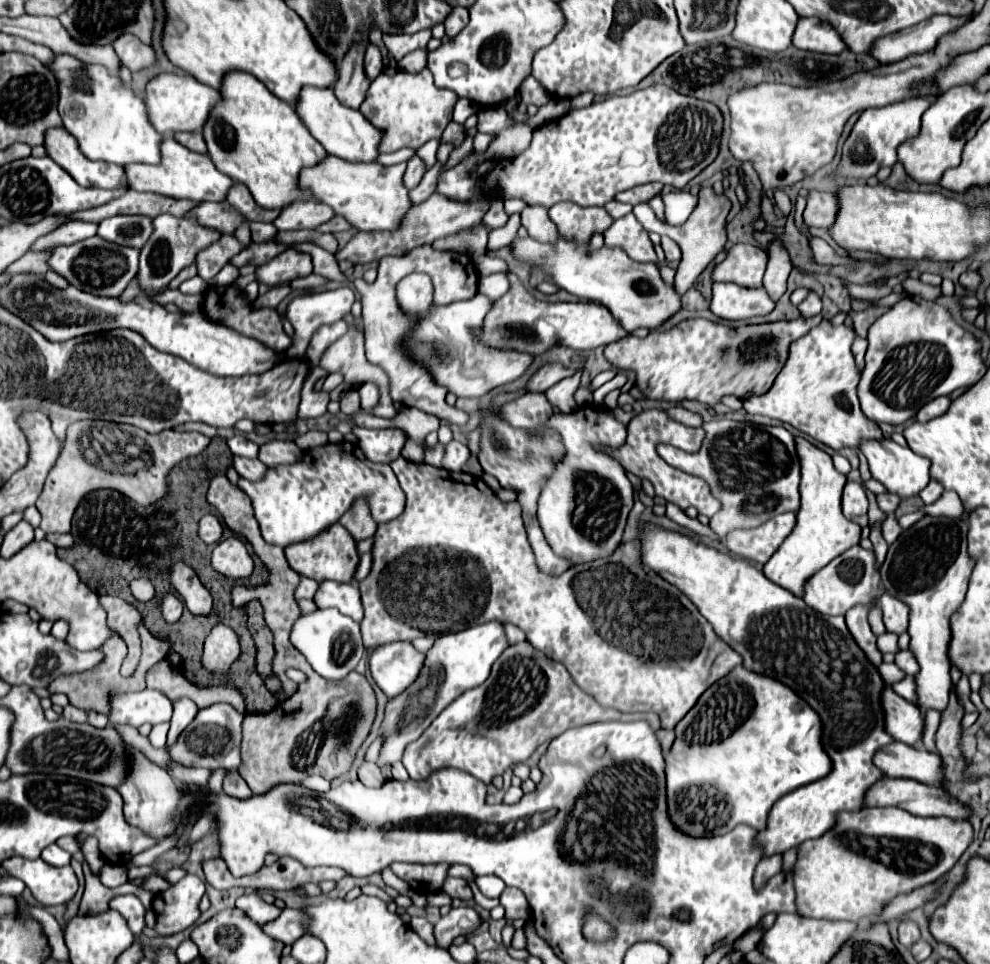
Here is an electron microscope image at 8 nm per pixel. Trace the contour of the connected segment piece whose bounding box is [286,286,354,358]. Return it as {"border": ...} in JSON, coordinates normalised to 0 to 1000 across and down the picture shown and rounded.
{"border":[[[352,297],[299,307],[289,320],[289,330],[297,338],[297,346],[299,346],[295,353],[295,361],[289,367],[293,371],[305,371],[311,353],[321,342],[321,338],[345,332],[345,328],[354,324],[356,313],[358,313],[358,305]]]}

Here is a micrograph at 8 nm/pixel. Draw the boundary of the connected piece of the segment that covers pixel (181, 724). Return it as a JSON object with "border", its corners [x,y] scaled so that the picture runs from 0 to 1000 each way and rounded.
{"border":[[[184,724],[176,728],[176,743],[172,749],[172,759],[170,759],[170,772],[176,772],[176,768],[180,768],[180,763],[186,759],[186,755],[198,745],[200,734],[194,726]]]}

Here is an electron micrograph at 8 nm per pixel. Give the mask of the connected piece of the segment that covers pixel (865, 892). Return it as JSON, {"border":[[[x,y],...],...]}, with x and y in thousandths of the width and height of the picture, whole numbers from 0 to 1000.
{"border":[[[871,838],[871,842],[851,842],[840,863],[834,863],[824,871],[814,871],[806,882],[806,894],[802,898],[806,948],[832,954],[877,954],[905,927],[919,925],[952,911],[976,884],[982,869],[984,859],[980,859],[980,853],[976,851],[929,849],[909,838]]]}

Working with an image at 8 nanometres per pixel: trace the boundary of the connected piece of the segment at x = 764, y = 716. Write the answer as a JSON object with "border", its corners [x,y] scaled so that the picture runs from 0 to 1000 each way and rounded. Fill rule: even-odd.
{"border":[[[752,691],[741,693],[735,701],[725,705],[723,710],[713,716],[713,722],[703,728],[701,737],[707,737],[705,745],[711,745],[711,732],[729,732],[731,737],[743,737],[741,730],[754,732],[754,739],[758,739],[756,747],[749,747],[749,751],[733,763],[733,768],[717,770],[717,772],[705,772],[695,770],[693,753],[683,753],[683,768],[675,782],[671,782],[673,788],[673,822],[687,822],[695,815],[721,815],[727,824],[731,824],[733,832],[737,834],[737,851],[725,861],[725,857],[717,857],[713,853],[707,855],[707,861],[701,861],[701,869],[717,869],[725,865],[737,863],[745,853],[756,855],[764,861],[774,861],[776,842],[788,830],[790,826],[798,824],[800,820],[824,811],[832,807],[840,790],[836,782],[830,776],[828,759],[830,751],[826,741],[808,724],[802,722],[802,718],[788,710],[786,705],[762,699],[754,695]],[[729,720],[731,728],[727,730],[715,722]]]}

